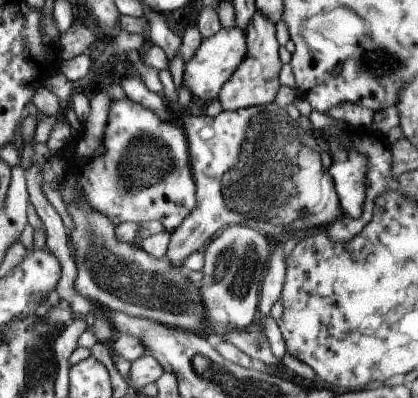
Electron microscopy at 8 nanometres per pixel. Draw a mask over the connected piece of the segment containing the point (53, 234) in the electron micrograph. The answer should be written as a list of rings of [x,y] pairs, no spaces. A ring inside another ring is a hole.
[[[31,165],[26,169],[24,173],[24,181],[26,181],[26,191],[28,193],[28,199],[36,211],[36,215],[40,218],[42,225],[44,226],[44,232],[46,233],[46,245],[50,253],[54,253],[54,257],[58,259],[60,263],[60,269],[62,269],[62,275],[60,275],[60,281],[55,289],[55,299],[64,299],[68,305],[70,305],[70,311],[72,311],[72,320],[76,317],[85,317],[88,313],[88,303],[85,298],[80,297],[74,293],[74,277],[76,277],[76,267],[73,262],[73,257],[70,254],[68,248],[67,230],[64,228],[64,221],[60,218],[60,215],[56,213],[54,207],[49,205],[44,199],[44,193],[40,189],[40,166]]]

